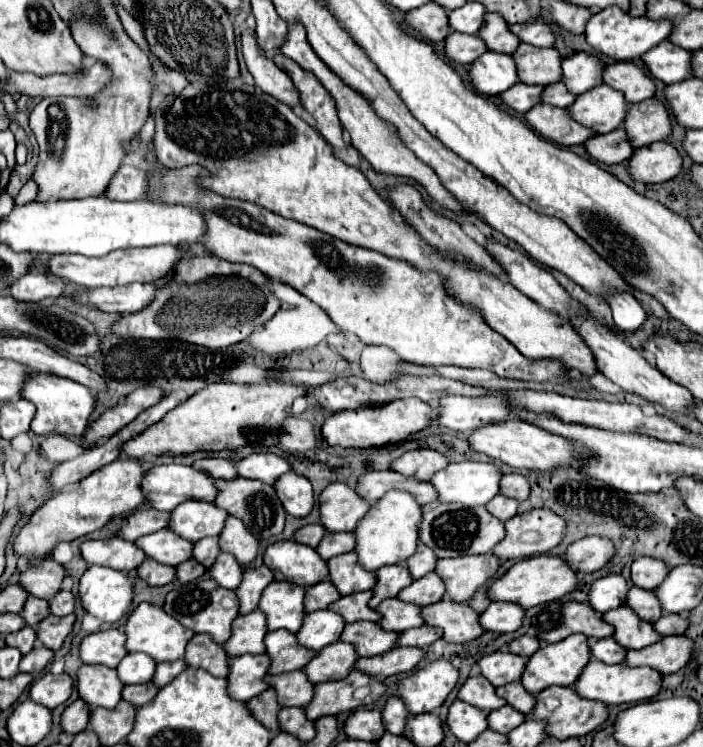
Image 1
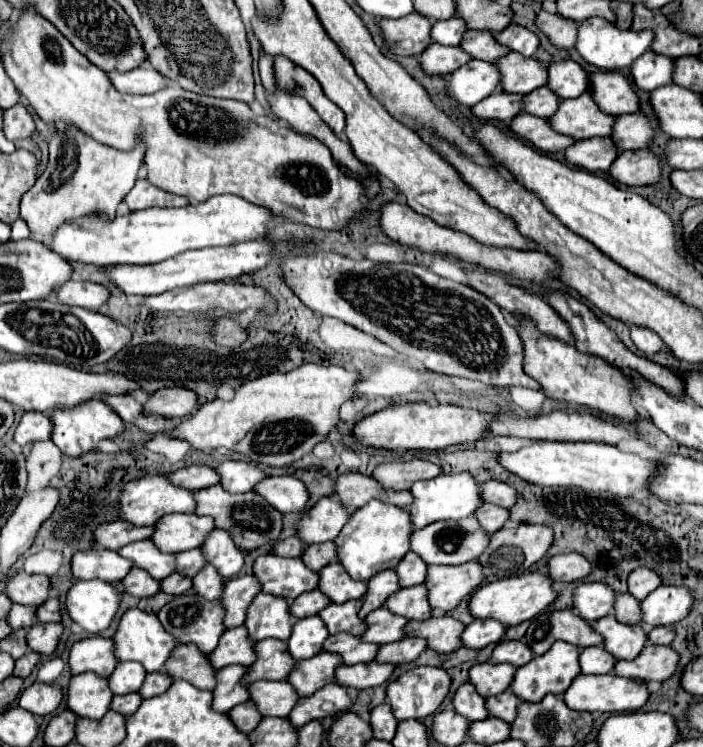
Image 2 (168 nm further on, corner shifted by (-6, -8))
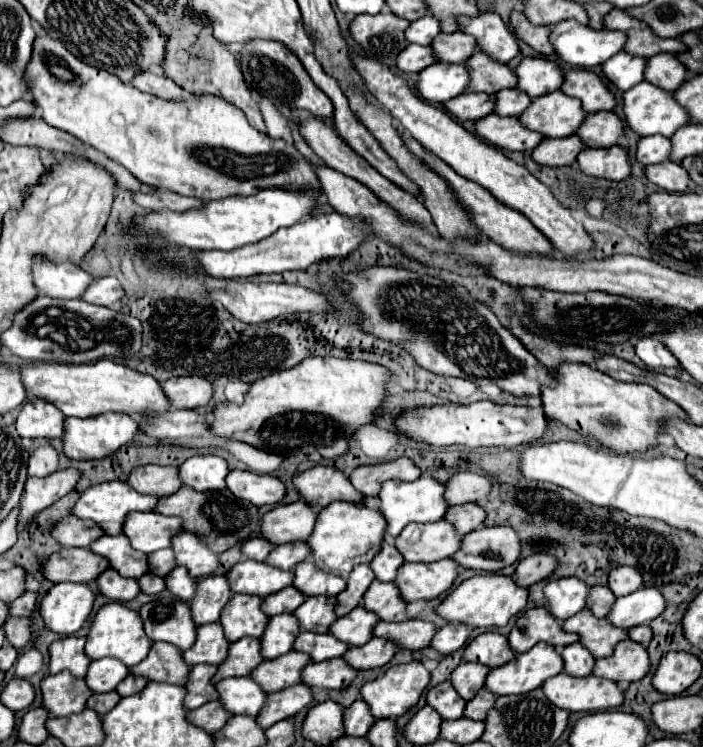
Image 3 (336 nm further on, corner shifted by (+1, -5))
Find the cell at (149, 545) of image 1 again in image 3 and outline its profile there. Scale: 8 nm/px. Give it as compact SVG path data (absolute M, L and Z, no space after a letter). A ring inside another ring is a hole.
M118 534L118 536L100 536L90 550L104 560L108 560L108 566L114 568L120 576L124 578L140 578L142 574L148 572L146 564L146 554L134 552L130 546L128 538Z

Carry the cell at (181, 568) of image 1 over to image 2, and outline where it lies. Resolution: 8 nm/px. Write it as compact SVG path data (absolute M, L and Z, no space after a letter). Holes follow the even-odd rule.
M173 573L161 581L161 589L169 595L181 595L181 593L189 591L191 587L193 587L193 581L185 575L179 575L179 573Z

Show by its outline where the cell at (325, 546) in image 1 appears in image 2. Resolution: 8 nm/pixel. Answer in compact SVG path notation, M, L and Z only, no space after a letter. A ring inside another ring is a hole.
M333 541L319 543L319 545L307 545L301 559L305 561L305 565L311 571L321 571L321 567L337 561L337 547L335 547Z

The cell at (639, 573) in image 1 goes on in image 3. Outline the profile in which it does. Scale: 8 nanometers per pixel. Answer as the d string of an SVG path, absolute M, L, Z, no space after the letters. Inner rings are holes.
M618 566L618 568L612 568L608 574L608 588L612 590L614 596L632 594L640 586L642 586L642 576L632 566Z

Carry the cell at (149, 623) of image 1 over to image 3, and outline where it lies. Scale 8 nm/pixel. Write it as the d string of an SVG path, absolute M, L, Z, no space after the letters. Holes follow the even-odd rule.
M108 602L104 606L100 606L100 610L96 612L88 636L86 636L86 646L84 652L90 660L98 660L98 658L116 658L126 666L136 666L138 662L142 662L150 650L152 640L144 634L142 628L142 620L138 616L138 612L126 608L120 602Z

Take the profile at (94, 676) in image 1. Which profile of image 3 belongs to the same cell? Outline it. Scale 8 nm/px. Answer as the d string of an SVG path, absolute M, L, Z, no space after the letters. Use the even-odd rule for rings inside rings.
M70 672L46 676L40 682L40 690L42 706L50 716L70 716L74 712L82 712L86 708L86 700L92 694L86 682L72 676Z

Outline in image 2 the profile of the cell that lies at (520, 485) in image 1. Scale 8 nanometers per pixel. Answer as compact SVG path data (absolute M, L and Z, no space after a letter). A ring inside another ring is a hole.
M487 481L483 483L483 499L487 503L495 503L499 507L511 509L513 503L517 503L517 491L515 487L503 483L503 481Z

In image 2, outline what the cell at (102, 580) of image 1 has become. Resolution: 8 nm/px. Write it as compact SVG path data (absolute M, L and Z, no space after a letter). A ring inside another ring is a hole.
M77 581L67 593L71 619L89 633L101 633L113 623L121 603L121 593L107 581Z

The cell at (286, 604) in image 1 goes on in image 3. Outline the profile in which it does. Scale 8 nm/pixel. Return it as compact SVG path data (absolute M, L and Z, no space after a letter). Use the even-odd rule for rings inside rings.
M232 594L232 598L226 602L226 608L222 608L220 616L220 624L228 642L240 640L244 636L258 638L264 632L268 616L260 610L260 602L260 596Z

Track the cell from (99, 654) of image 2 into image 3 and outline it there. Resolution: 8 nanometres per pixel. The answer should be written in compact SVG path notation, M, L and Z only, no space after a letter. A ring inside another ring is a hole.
M62 638L62 640L54 640L48 648L50 652L50 662L48 662L48 670L50 674L58 674L62 670L72 672L76 678L84 678L90 660L84 654L84 644L86 638Z

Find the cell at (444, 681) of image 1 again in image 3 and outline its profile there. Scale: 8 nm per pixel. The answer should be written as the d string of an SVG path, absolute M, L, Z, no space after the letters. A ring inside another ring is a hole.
M408 662L408 664L392 666L380 678L366 682L362 686L360 694L362 694L362 700L368 704L370 712L374 714L374 718L398 718L406 710L416 706L416 702L420 700L420 696L428 688L428 682L430 682L430 672L424 668L424 664L422 662Z

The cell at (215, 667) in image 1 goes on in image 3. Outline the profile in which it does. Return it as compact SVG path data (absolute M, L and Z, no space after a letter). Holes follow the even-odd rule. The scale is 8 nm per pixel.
M152 642L146 660L142 660L142 664L136 664L134 668L128 668L128 672L154 682L186 684L190 666L182 660L182 652L172 644Z

